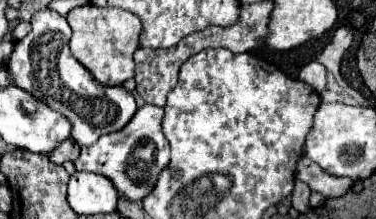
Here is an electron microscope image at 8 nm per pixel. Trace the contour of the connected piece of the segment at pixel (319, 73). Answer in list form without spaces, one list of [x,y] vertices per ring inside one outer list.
[[[317,60],[307,62],[299,72],[299,80],[313,86],[317,92],[325,90],[325,66],[319,64]]]

